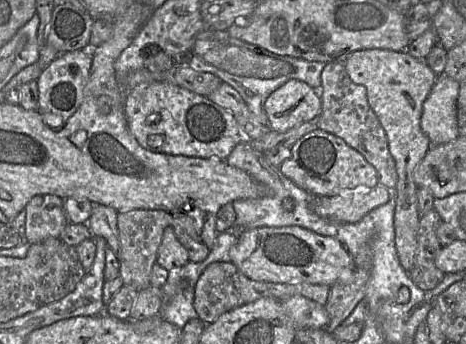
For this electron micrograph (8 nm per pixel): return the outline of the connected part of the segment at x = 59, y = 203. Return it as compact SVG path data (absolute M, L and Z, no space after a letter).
M36 195L24 211L26 217L23 238L28 244L60 237L69 223L64 211L64 199L56 195Z

